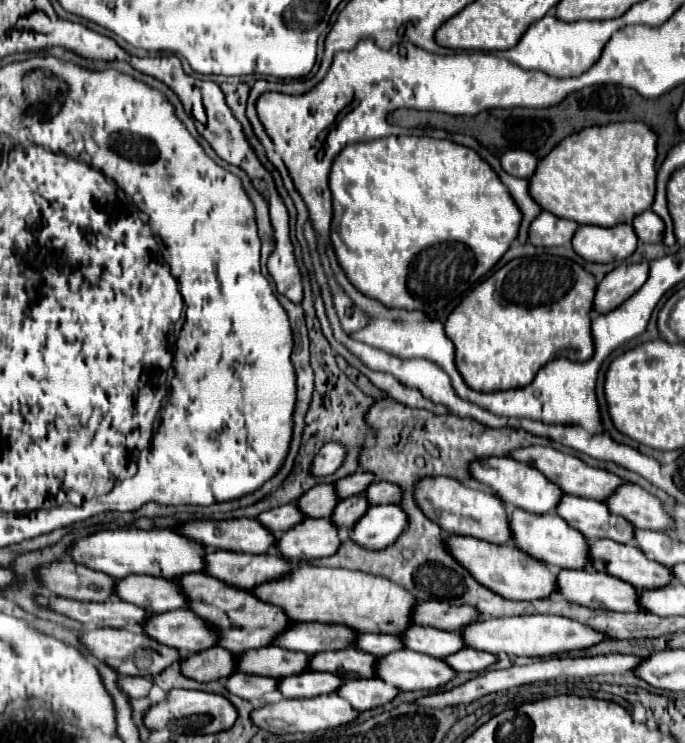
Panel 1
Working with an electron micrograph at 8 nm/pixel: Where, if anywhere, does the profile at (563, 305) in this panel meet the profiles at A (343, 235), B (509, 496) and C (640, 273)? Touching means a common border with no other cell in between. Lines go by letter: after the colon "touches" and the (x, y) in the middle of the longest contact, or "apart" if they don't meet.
A: touches (473, 287)
B: apart
C: touches (593, 298)

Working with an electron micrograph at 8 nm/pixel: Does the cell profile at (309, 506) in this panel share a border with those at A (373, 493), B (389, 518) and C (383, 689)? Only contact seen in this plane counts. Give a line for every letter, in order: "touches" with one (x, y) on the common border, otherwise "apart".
A: apart
B: apart
C: apart

